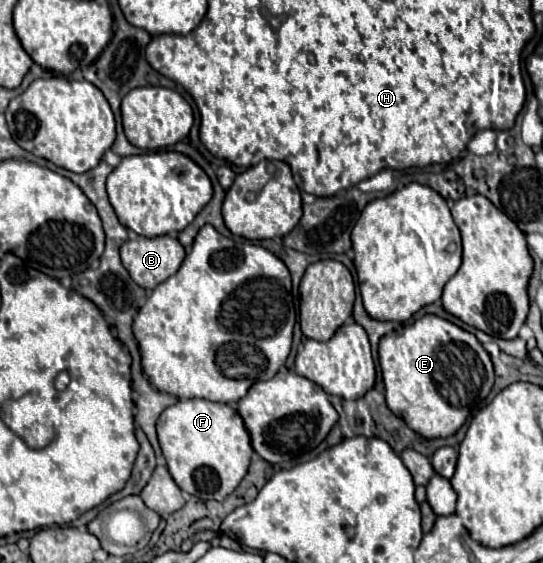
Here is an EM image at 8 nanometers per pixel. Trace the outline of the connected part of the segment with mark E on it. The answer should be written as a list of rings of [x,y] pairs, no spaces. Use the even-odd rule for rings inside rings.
[[[424,315],[412,325],[406,325],[382,337],[382,341],[378,343],[378,359],[380,359],[382,379],[386,385],[388,409],[396,417],[400,417],[412,431],[416,431],[420,437],[426,439],[454,435],[472,413],[472,403],[476,393],[480,391],[480,401],[482,401],[488,395],[488,387],[492,385],[494,367],[490,355],[484,351],[480,341],[470,331],[464,331],[462,327],[436,315]]]

